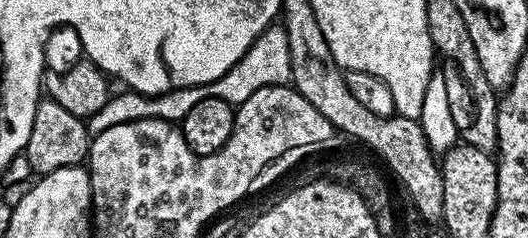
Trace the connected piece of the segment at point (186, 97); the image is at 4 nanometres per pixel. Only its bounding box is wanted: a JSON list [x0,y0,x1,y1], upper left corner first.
[86,24,291,137]

